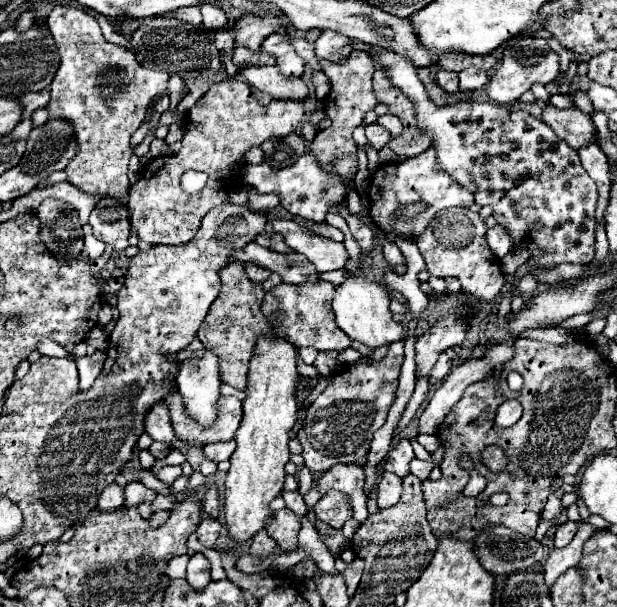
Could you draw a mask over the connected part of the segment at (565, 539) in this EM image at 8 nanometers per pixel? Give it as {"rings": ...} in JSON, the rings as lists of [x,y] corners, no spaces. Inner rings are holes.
{"rings":[[[566,522],[566,524],[560,524],[556,528],[556,534],[554,534],[554,548],[564,548],[568,546],[568,542],[574,538],[578,530],[578,524],[576,522]]]}

